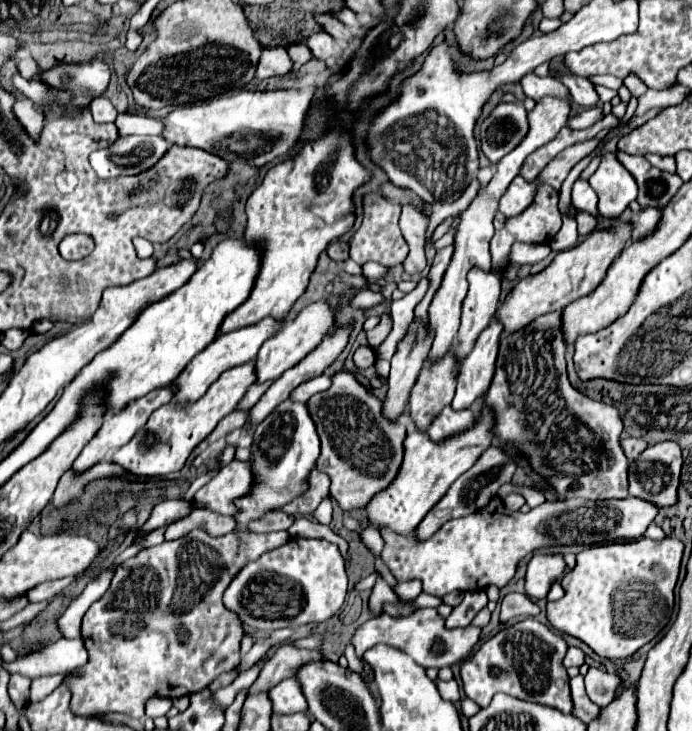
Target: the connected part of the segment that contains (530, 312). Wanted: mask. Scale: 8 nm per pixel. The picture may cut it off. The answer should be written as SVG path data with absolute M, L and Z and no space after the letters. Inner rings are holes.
M628 223L610 227L610 229L596 229L580 245L576 245L572 249L566 249L566 251L560 251L554 257L554 261L546 269L542 269L540 273L520 279L514 285L512 293L506 297L506 301L500 303L500 307L496 309L496 315L494 315L494 319L498 319L504 325L502 339L506 335L512 335L520 327L526 327L526 323L534 321L538 315L546 315L546 313L552 313L552 311L562 311L566 305L570 305L578 297L584 297L584 295L592 293L598 287L598 283L604 279L604 275L606 275L610 263L614 261L614 257L630 241L630 237L632 237L632 231L630 231Z

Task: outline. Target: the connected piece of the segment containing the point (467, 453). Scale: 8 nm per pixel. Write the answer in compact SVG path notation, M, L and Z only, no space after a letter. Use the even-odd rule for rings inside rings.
M482 407L482 415L470 431L446 439L444 443L432 443L430 437L422 431L410 431L404 439L404 459L398 475L390 487L382 489L374 499L364 507L364 517L370 527L388 527L396 535L410 535L424 515L442 499L450 485L468 471L474 461L490 447L492 441L492 413Z

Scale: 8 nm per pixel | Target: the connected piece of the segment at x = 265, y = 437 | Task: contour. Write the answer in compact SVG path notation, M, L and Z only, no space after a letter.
M292 401L280 403L254 431L250 459L254 463L254 475L258 475L258 487L254 487L254 491L250 491L246 499L238 499L238 515L234 515L236 531L248 531L248 525L254 519L260 519L270 511L282 509L282 505L290 503L290 499L296 499L302 491L306 491L306 479L316 467L318 455L320 439L306 405Z

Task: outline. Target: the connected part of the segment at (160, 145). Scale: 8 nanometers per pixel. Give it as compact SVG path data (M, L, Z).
M128 135L118 137L110 147L102 147L90 155L90 165L98 177L136 175L152 167L170 147L160 135Z

